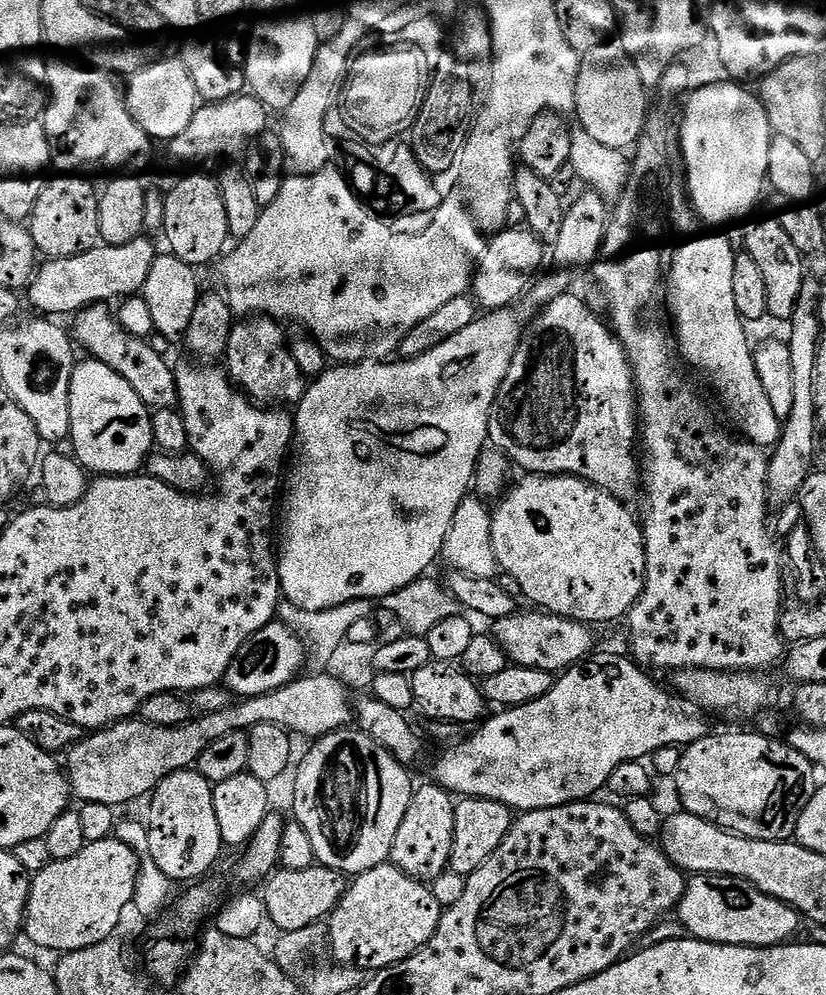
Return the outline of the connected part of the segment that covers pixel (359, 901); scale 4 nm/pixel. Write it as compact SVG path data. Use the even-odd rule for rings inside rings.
M391 862L361 872L349 883L344 897L326 921L326 944L337 965L379 970L410 958L438 930L442 903L423 880L407 876Z

